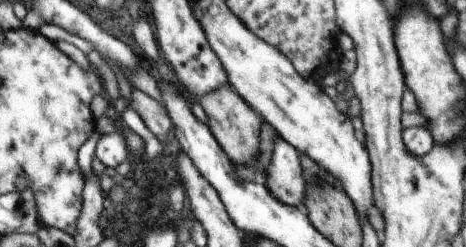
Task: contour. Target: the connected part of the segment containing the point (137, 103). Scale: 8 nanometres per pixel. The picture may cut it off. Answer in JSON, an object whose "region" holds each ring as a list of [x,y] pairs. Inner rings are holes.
{"region":[[[134,88],[131,90],[129,98],[129,106],[137,113],[137,116],[146,126],[147,130],[163,144],[172,126],[163,105],[160,105],[157,101],[149,97],[149,95]]]}

